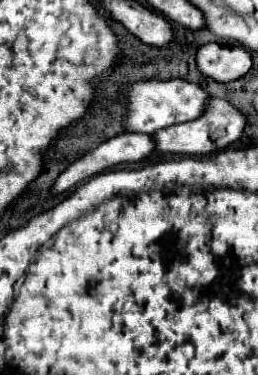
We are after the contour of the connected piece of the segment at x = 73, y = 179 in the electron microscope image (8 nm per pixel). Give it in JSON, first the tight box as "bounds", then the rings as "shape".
{"bounds":[52,133,156,193],"shape":[[[122,133],[118,137],[112,137],[110,141],[102,143],[94,151],[76,159],[66,171],[62,171],[52,187],[52,193],[64,193],[76,187],[78,183],[98,175],[100,171],[106,171],[120,163],[138,163],[154,151],[156,145],[152,135]]]}

